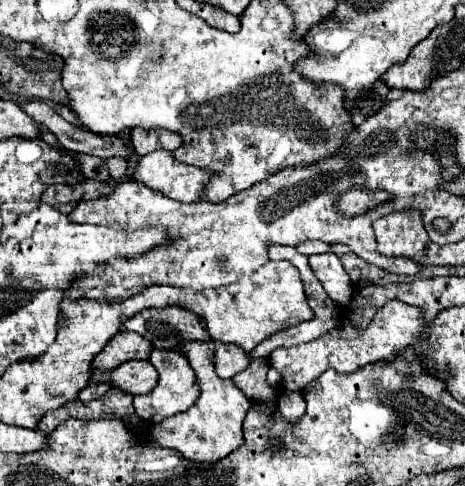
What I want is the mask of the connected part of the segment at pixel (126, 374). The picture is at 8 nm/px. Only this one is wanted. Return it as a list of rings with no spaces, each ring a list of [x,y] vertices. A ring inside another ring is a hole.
[[[130,360],[112,372],[112,384],[134,396],[154,390],[156,382],[158,372],[148,360]]]

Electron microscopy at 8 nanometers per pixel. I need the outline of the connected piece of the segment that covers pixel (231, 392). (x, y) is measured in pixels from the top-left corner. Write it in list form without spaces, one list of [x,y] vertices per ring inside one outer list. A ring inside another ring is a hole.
[[[190,342],[186,346],[184,354],[196,372],[198,386],[200,386],[200,398],[196,400],[194,406],[190,406],[186,412],[180,412],[176,416],[170,416],[162,420],[160,424],[152,426],[150,434],[152,438],[162,446],[162,448],[172,448],[178,450],[184,458],[192,462],[216,462],[236,448],[242,446],[244,436],[242,436],[242,422],[252,406],[252,402],[244,396],[244,392],[232,382],[232,380],[222,380],[214,374],[214,342]]]

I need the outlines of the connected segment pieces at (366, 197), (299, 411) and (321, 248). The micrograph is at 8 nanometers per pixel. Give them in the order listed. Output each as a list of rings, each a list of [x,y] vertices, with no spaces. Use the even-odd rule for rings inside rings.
[[[354,188],[346,194],[340,196],[340,202],[338,202],[338,208],[342,214],[362,214],[370,208],[374,208],[376,204],[388,200],[388,196],[384,196],[382,192],[368,192],[368,190],[360,190],[360,188]]]
[[[300,396],[294,398],[282,398],[278,402],[278,410],[282,410],[282,416],[286,420],[298,420],[304,414],[304,400]]]
[[[310,240],[310,242],[304,242],[304,244],[298,244],[296,246],[298,252],[306,254],[306,256],[312,256],[312,254],[324,254],[324,252],[330,252],[330,244],[328,242],[318,242],[318,240]]]

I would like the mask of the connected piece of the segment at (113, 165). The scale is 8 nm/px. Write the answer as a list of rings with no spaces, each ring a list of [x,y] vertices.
[[[114,156],[114,158],[106,158],[104,164],[106,164],[108,174],[110,174],[112,180],[122,180],[124,176],[128,176],[128,164],[126,164],[124,158],[118,158],[118,156]]]

